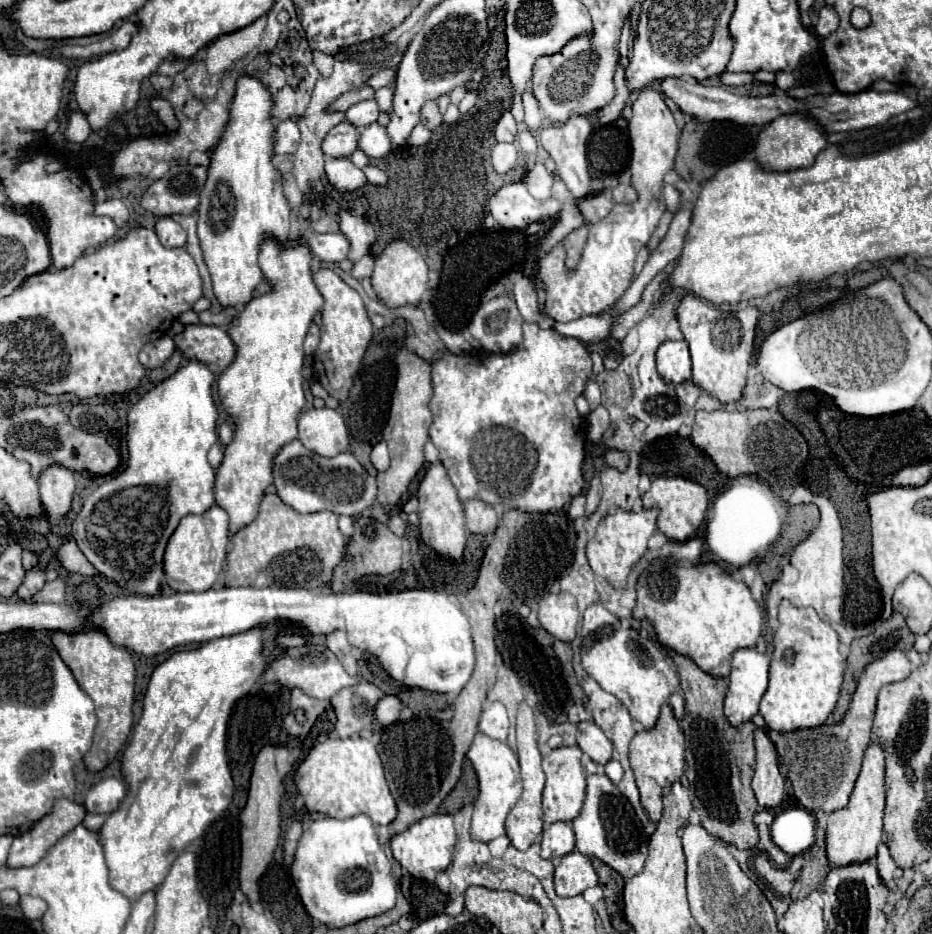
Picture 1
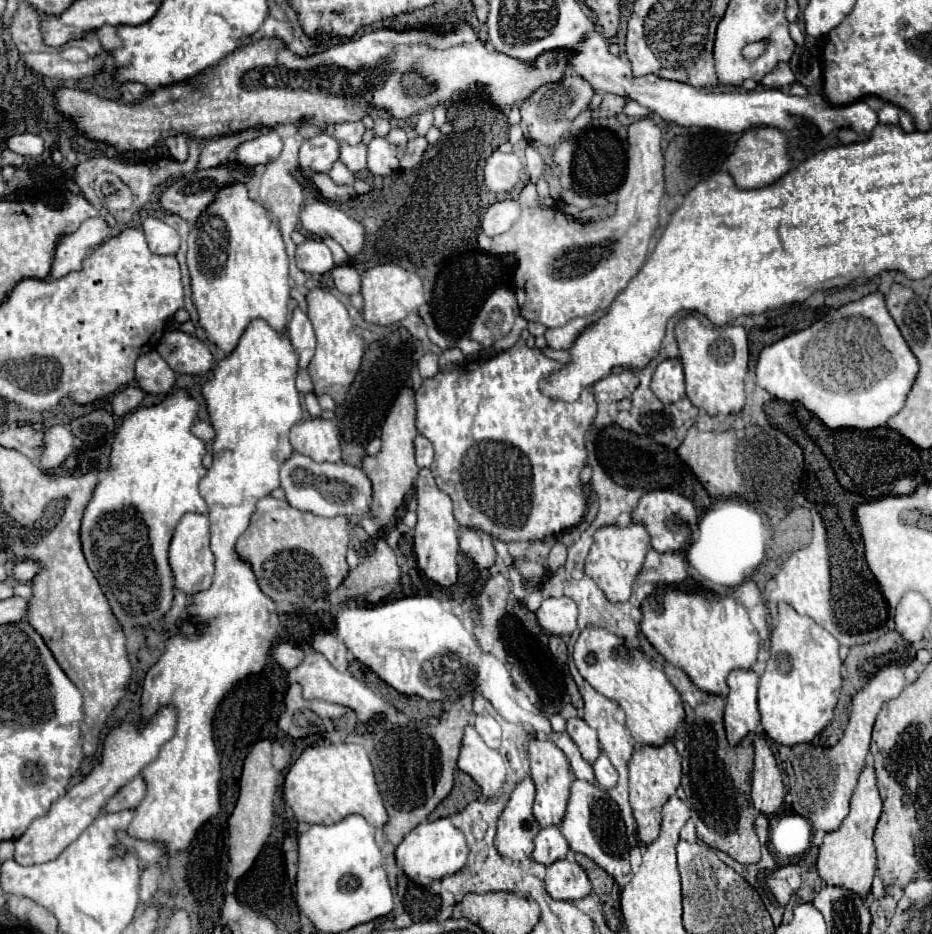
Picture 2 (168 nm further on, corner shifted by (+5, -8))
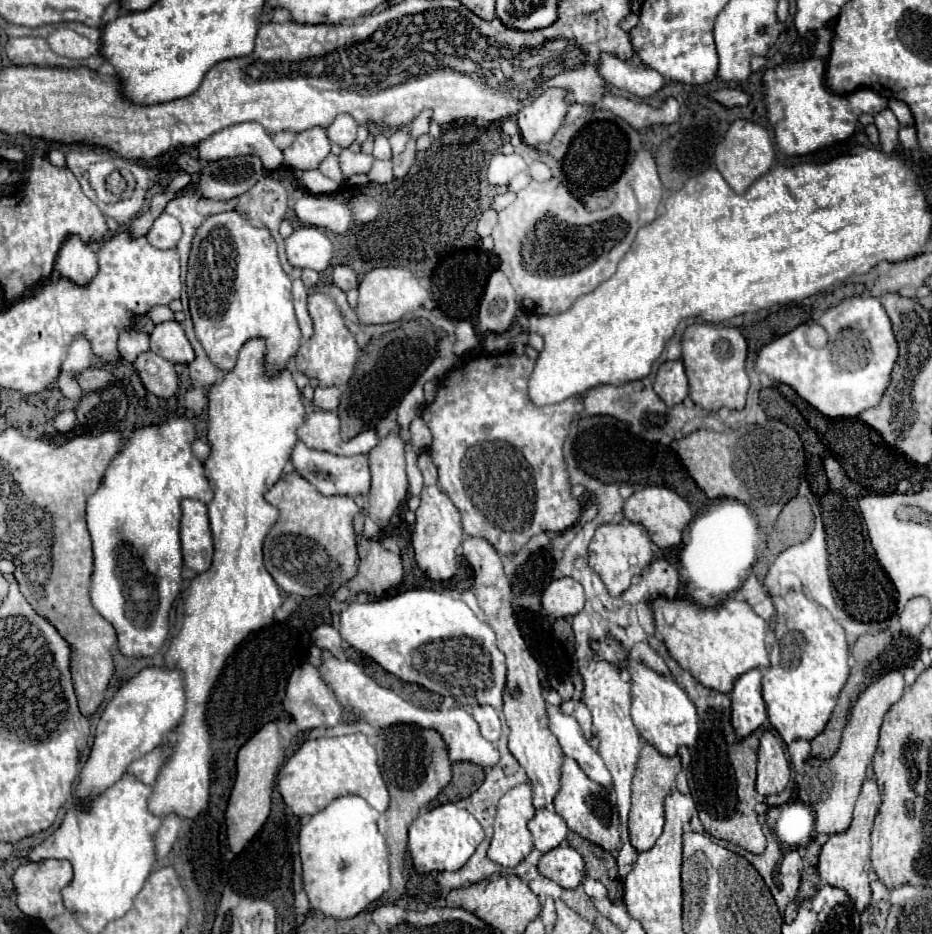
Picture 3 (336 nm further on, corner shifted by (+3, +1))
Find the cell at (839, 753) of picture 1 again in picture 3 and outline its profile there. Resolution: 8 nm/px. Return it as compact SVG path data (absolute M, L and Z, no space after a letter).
M890 671L872 683L852 707L852 717L844 729L844 739L840 749L830 759L808 759L804 767L804 781L800 783L800 799L816 811L816 831L834 835L844 833L850 827L854 803L860 795L860 787L866 779L866 769L872 763L874 751L878 747L878 733L882 719L888 709L902 697L904 679L900 671Z

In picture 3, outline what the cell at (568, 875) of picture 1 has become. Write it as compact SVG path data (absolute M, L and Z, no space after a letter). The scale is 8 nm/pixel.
M562 843L540 857L538 871L556 881L560 887L574 889L584 877L584 861L576 849L572 849L568 843Z

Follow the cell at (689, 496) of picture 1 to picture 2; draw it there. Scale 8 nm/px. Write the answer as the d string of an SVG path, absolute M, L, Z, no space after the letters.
M652 490L640 498L636 510L632 512L632 522L646 526L648 534L652 536L652 548L656 548L656 552L678 552L690 542L698 514L690 498L672 490Z

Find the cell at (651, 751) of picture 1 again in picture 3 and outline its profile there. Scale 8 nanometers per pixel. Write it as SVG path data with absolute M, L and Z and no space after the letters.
M644 745L638 767L632 779L632 809L628 819L628 831L630 831L630 843L636 851L648 851L654 847L656 839L662 833L664 827L664 797L674 789L676 775L680 771L680 757L664 757L660 755L652 745Z

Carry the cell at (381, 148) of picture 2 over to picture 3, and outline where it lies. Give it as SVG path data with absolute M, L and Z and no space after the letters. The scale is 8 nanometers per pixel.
M342 149L338 159L340 159L340 169L344 171L344 179L350 179L352 175L358 175L358 173L368 173L374 161L372 155L354 153L350 149Z

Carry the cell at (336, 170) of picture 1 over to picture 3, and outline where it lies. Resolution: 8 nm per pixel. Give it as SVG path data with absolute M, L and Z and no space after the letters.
M318 169L304 171L304 173L300 175L300 183L302 183L310 193L316 193L316 195L320 195L320 193L334 193L334 191L338 191L338 187L340 187L336 181L324 177Z

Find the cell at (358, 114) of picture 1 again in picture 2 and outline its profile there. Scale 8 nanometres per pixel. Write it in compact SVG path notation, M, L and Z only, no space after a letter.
M358 120L358 122L340 122L334 128L334 138L338 142L346 142L346 144L358 144L362 140L366 132L366 126Z

